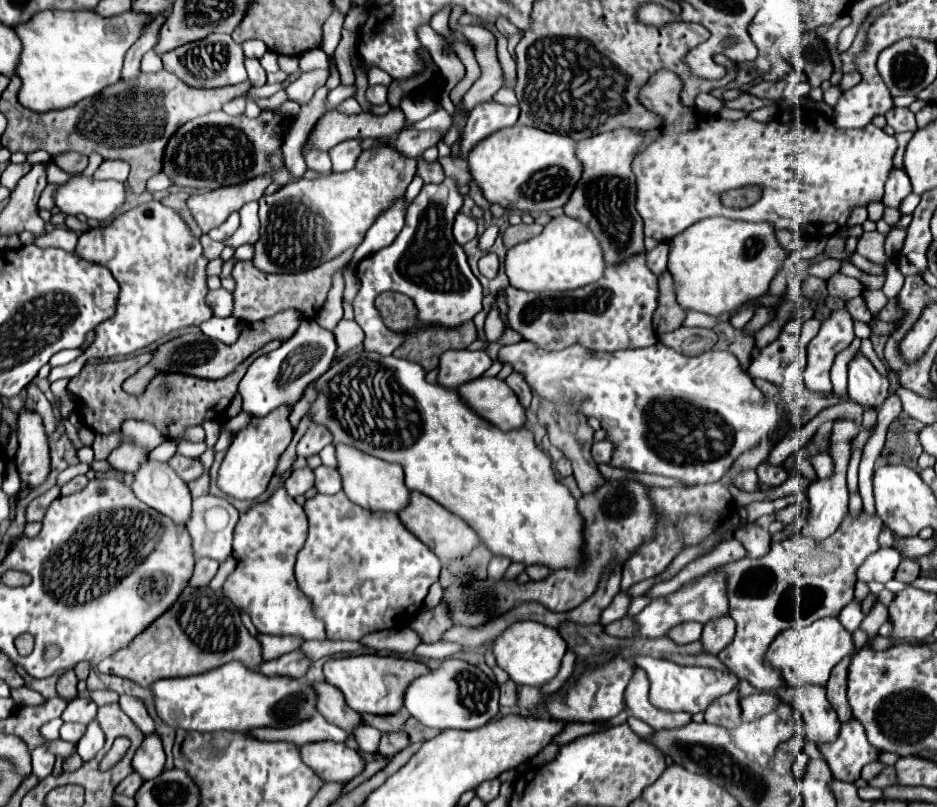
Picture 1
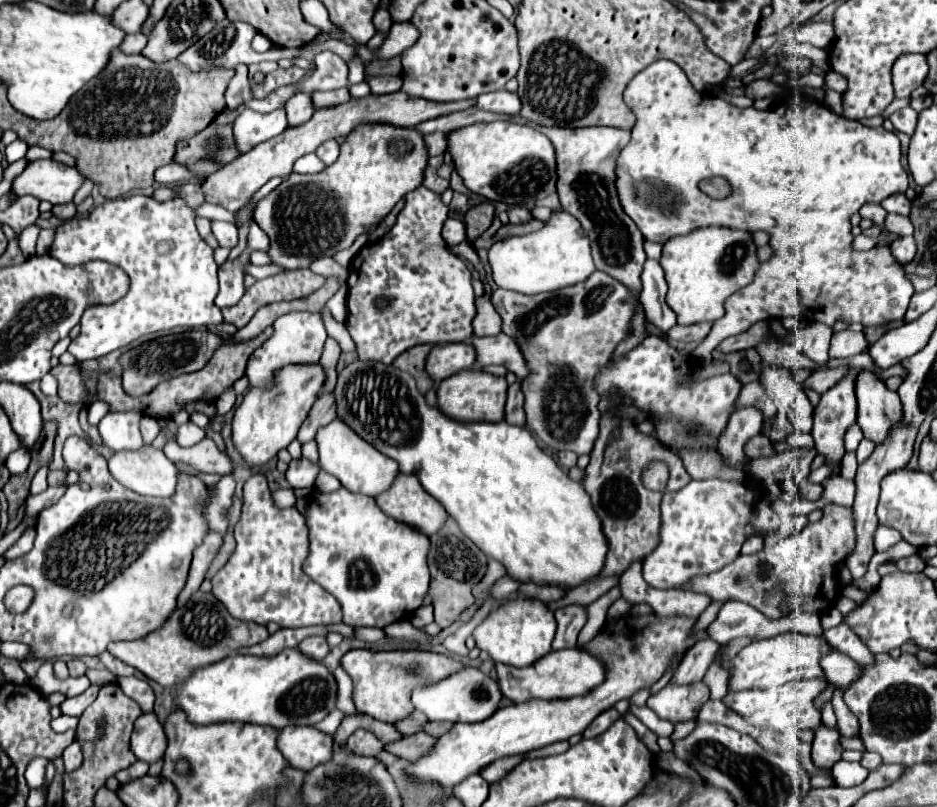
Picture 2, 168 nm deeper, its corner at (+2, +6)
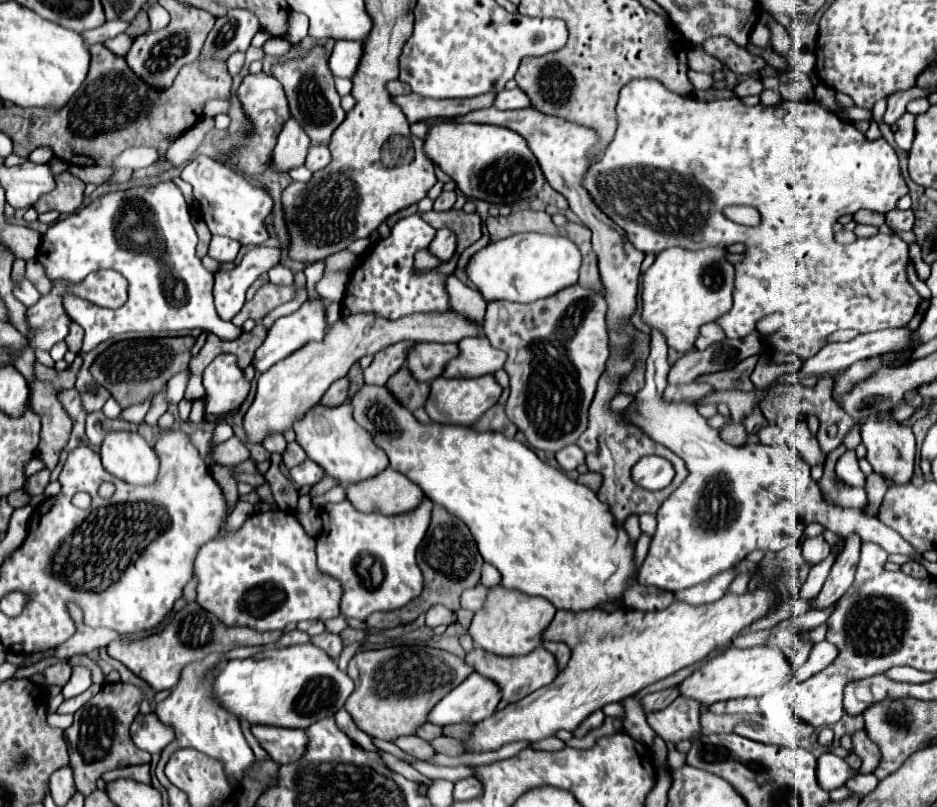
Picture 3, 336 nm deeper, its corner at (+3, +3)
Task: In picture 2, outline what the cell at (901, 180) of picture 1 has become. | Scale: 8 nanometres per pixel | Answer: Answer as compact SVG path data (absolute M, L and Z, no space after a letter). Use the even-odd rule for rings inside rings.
M904 192L890 194L890 196L886 196L880 204L882 204L882 208L884 208L886 212L896 212L896 214L904 214L904 216L910 214L910 200L906 198Z

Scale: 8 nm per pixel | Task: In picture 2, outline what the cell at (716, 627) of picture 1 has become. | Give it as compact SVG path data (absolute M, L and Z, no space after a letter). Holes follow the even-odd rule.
M704 638L704 640L698 640L688 652L686 656L682 658L682 664L678 666L672 682L678 682L678 684L690 684L690 682L698 682L704 678L704 674L708 672L716 652L718 652L720 644L710 640L710 638Z

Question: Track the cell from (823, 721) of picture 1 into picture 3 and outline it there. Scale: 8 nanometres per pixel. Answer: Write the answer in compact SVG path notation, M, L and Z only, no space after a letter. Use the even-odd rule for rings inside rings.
M823 753L817 761L817 779L825 791L843 787L855 775L857 771L851 769L841 757L835 757L833 753Z

